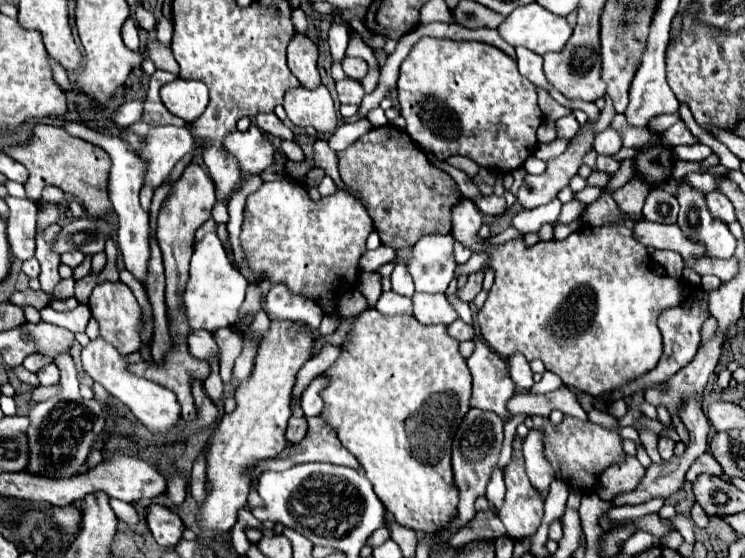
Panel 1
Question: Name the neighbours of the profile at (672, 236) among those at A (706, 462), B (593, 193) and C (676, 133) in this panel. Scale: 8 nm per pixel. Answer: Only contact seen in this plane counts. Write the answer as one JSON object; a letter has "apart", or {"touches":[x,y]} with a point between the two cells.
{"A":"apart","B":"apart","C":"apart"}

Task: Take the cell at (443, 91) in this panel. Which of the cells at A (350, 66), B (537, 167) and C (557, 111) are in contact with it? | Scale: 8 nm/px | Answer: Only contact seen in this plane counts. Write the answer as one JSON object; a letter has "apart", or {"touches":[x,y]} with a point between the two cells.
{"A":"apart","B":{"touches":[526,160]},"C":{"touches":[538,103]}}

